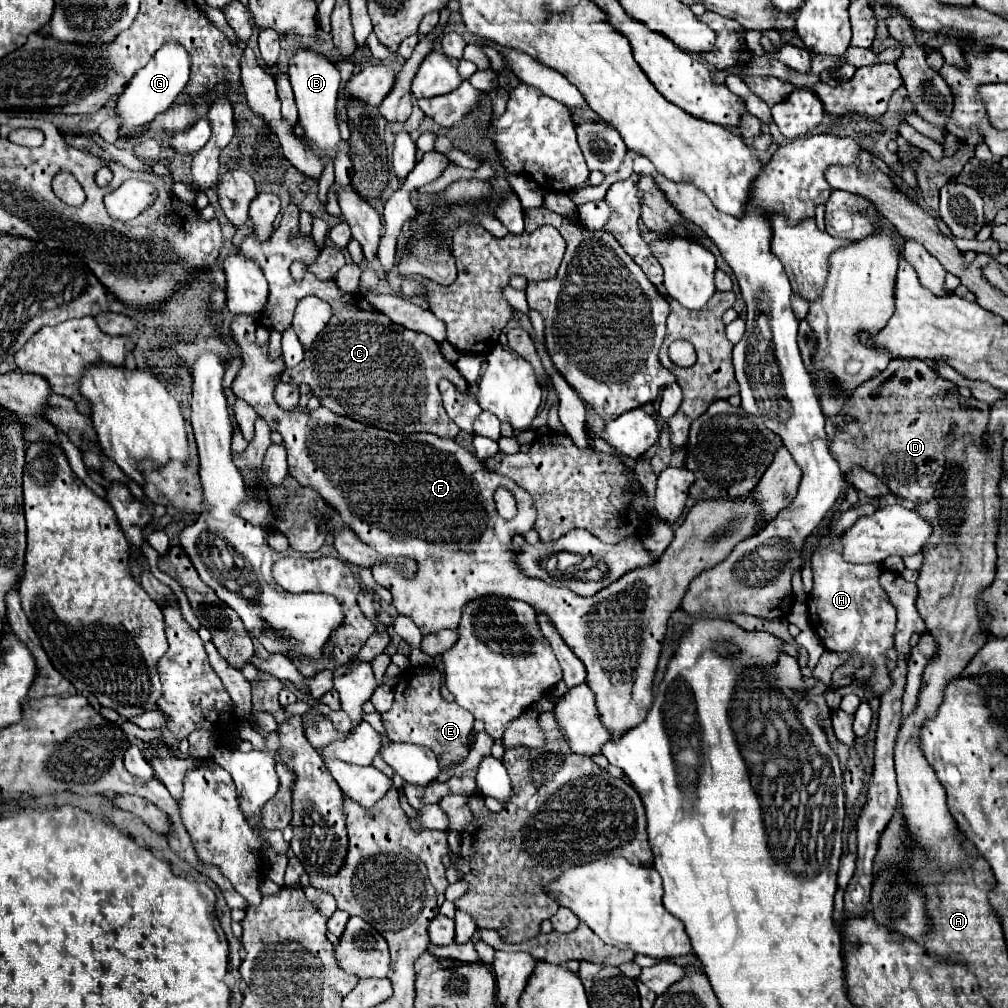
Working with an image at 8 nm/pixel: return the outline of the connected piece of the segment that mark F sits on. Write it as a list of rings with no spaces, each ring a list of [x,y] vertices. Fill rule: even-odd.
[[[233,316],[231,320],[231,340],[235,342],[239,356],[241,356],[241,368],[237,372],[237,378],[231,386],[233,394],[241,400],[245,400],[253,410],[267,420],[271,430],[279,432],[283,436],[283,444],[287,446],[287,460],[289,460],[289,474],[299,480],[303,486],[311,486],[317,490],[325,500],[333,506],[335,512],[339,512],[341,520],[371,548],[375,548],[383,558],[391,556],[411,556],[417,560],[419,570],[413,580],[403,578],[393,568],[385,564],[373,566],[373,578],[377,584],[387,588],[393,596],[393,606],[399,614],[409,616],[415,626],[421,630],[421,634],[439,632],[443,628],[455,630],[459,626],[461,608],[479,596],[485,594],[499,594],[517,598],[523,602],[529,602],[539,614],[547,614],[553,622],[553,626],[561,632],[561,638],[565,644],[577,654],[577,658],[587,668],[587,684],[595,694],[595,704],[601,722],[605,728],[609,728],[613,740],[621,732],[627,732],[629,728],[635,728],[645,720],[649,708],[653,706],[653,678],[659,664],[661,646],[667,632],[669,616],[679,608],[685,590],[689,582],[699,576],[703,570],[709,570],[723,562],[729,552],[735,548],[737,542],[749,538],[755,534],[757,524],[757,504],[749,500],[751,496],[743,500],[701,500],[697,502],[691,512],[687,514],[685,522],[675,530],[675,538],[669,544],[669,548],[663,552],[661,558],[657,558],[651,566],[641,566],[625,576],[621,576],[611,586],[603,588],[595,596],[583,598],[571,592],[569,588],[557,588],[549,586],[539,578],[529,578],[523,572],[519,572],[511,544],[515,534],[523,534],[533,528],[537,510],[533,504],[533,498],[529,492],[525,492],[519,484],[509,480],[507,476],[501,476],[497,472],[489,472],[481,462],[477,462],[477,456],[467,452],[463,446],[459,446],[451,438],[437,438],[433,434],[395,434],[387,430],[379,430],[367,424],[361,424],[357,420],[337,416],[329,412],[327,408],[317,408],[313,412],[309,410],[283,410],[273,398],[275,386],[281,378],[281,372],[285,370],[283,356],[269,358],[269,344],[259,346],[255,340],[256,321],[251,316]],[[499,486],[507,486],[517,500],[519,518],[503,520],[493,502],[493,494]]]

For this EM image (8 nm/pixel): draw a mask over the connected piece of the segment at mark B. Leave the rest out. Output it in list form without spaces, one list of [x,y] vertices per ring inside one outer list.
[[[295,46],[295,54],[289,56],[289,78],[295,92],[299,120],[303,124],[305,138],[321,154],[335,152],[341,142],[341,134],[337,128],[337,110],[335,110],[339,82],[341,82],[339,70],[323,54],[317,54],[305,46]]]

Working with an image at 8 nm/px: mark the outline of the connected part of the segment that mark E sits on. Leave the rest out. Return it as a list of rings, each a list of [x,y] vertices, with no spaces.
[[[409,668],[401,672],[395,686],[395,702],[389,712],[383,714],[383,726],[387,738],[393,742],[413,742],[427,746],[435,752],[441,770],[447,770],[459,762],[465,762],[471,748],[473,714],[461,708],[457,702],[447,702],[441,696],[441,672],[437,668]]]

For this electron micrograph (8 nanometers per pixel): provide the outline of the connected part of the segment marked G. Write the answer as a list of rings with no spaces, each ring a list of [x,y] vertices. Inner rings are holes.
[[[165,44],[151,62],[137,72],[137,76],[131,80],[129,88],[119,96],[115,112],[121,120],[119,126],[119,138],[137,138],[149,128],[149,124],[169,108],[175,98],[181,94],[189,80],[189,54],[181,44]]]

